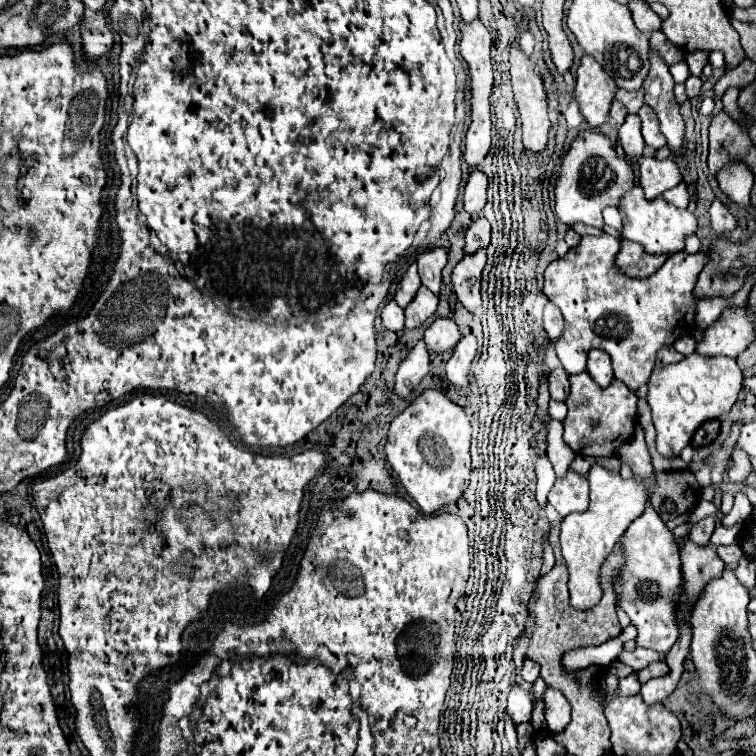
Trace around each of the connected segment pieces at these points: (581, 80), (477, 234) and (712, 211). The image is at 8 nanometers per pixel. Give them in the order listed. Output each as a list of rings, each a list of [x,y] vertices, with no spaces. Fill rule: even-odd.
[[[585,54],[577,68],[575,98],[581,106],[583,118],[591,128],[597,128],[607,120],[615,90],[615,80],[611,80],[611,76],[607,76],[607,72],[603,72],[603,68]]]
[[[483,216],[475,218],[465,232],[465,254],[475,254],[479,248],[487,248],[489,234],[491,234],[491,226],[489,226],[487,218],[483,218]]]
[[[713,200],[711,208],[709,208],[709,216],[711,216],[711,230],[715,234],[723,234],[723,232],[731,232],[735,228],[735,218],[733,214],[721,204],[721,200]]]

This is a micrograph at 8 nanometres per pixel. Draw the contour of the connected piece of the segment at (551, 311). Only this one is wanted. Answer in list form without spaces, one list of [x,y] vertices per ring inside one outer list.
[[[547,302],[545,306],[545,312],[543,312],[543,328],[547,332],[547,338],[549,340],[557,340],[561,334],[563,334],[563,316],[559,312],[559,308],[555,308],[555,304]]]

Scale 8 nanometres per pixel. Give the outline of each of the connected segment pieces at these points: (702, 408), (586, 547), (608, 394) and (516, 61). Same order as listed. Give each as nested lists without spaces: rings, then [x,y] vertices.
[[[693,352],[679,364],[655,368],[649,380],[647,402],[657,430],[657,452],[665,458],[677,458],[703,420],[721,418],[731,410],[741,390],[741,382],[743,374],[739,372],[735,358],[729,356],[703,356]]]
[[[595,464],[589,470],[589,508],[579,514],[569,514],[561,522],[561,550],[569,568],[571,606],[577,610],[593,608],[599,602],[599,568],[611,554],[615,542],[623,536],[629,524],[639,518],[649,500],[649,486],[639,478],[623,478],[619,470],[609,470]]]
[[[587,372],[569,376],[571,390],[565,400],[567,416],[563,418],[563,440],[575,452],[583,456],[613,456],[633,434],[637,422],[637,396],[621,380],[613,380],[607,388],[601,388],[591,380]]]
[[[519,48],[511,50],[509,64],[511,64],[511,82],[513,82],[515,102],[519,106],[519,114],[523,120],[523,146],[531,152],[543,152],[547,146],[547,132],[549,132],[549,124],[551,124],[547,96],[543,90],[543,78],[539,78],[535,74],[535,64]]]

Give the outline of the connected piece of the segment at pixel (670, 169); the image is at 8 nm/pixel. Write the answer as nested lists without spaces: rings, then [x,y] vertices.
[[[645,156],[639,166],[639,186],[645,192],[647,200],[655,200],[665,190],[677,186],[681,182],[679,166],[669,160],[657,160],[653,156]]]

